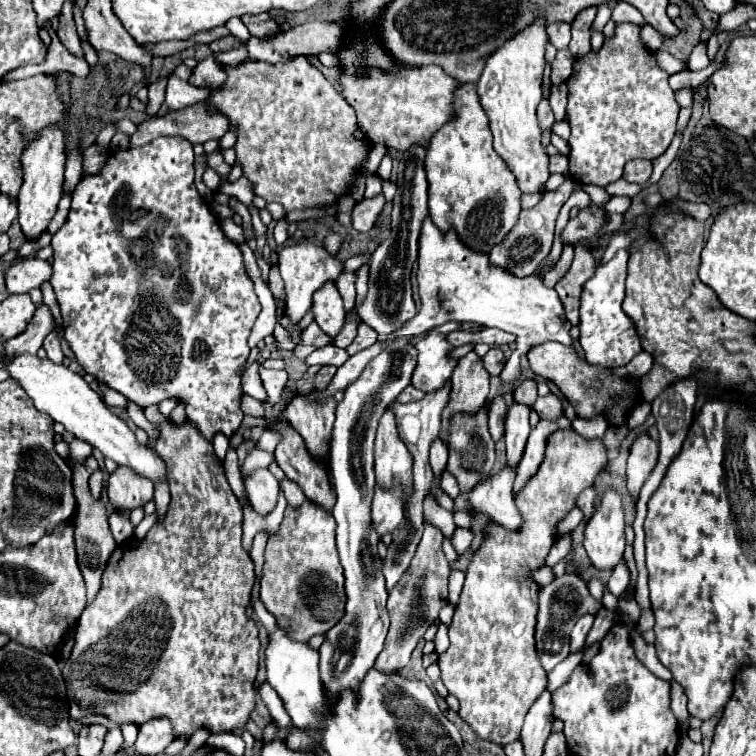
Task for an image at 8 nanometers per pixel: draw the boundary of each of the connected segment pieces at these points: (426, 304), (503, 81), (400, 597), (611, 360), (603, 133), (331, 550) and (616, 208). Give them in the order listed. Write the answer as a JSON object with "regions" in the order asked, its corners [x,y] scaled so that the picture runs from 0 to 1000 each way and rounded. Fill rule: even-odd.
{"regions":[[[[563,288],[556,310],[556,336],[553,336],[553,376],[558,407],[556,413],[532,431],[532,442],[556,444],[563,437],[582,431],[587,426],[627,426],[638,431],[653,431],[683,444],[680,476],[672,476],[661,492],[661,505],[675,508],[688,500],[688,468],[696,468],[704,458],[722,450],[733,450],[754,458],[754,426],[746,415],[746,405],[733,381],[722,381],[720,373],[706,362],[698,368],[680,368],[664,354],[653,354],[646,347],[646,336],[627,336],[595,304],[593,310],[579,307],[579,302]]],[[[709,24],[704,34],[672,53],[646,79],[630,111],[635,138],[648,159],[653,180],[653,198],[680,230],[690,257],[717,254],[728,233],[725,201],[714,188],[714,167],[709,159],[709,140],[717,132],[717,95],[720,95],[720,58],[725,56],[720,24]]],[[[561,690],[561,709],[545,738],[542,754],[537,754],[537,759],[532,762],[532,770],[526,770],[526,775],[521,775],[521,780],[513,788],[511,804],[516,812],[516,831],[511,839],[508,860],[503,862],[495,878],[495,884],[505,892],[524,892],[542,876],[542,865],[550,857],[553,847],[561,841],[566,828],[574,825],[585,802],[593,799],[595,746],[587,738],[585,714],[587,714],[587,706],[582,704],[582,698]]],[[[825,328],[817,331],[807,347],[791,352],[786,368],[780,368],[780,373],[775,373],[770,384],[767,458],[780,481],[791,481],[799,487],[828,484],[841,468],[849,466],[844,439],[839,437],[839,429],[833,429],[833,421],[828,421],[823,410],[828,349],[831,349],[831,331]]],[[[815,32],[812,48],[799,50],[791,69],[759,79],[751,114],[754,153],[754,233],[767,243],[804,246],[823,233],[831,212],[876,206],[894,175],[897,138],[884,114],[884,95],[870,90],[868,69],[847,50],[847,34]]],[[[402,664],[397,672],[378,672],[373,696],[352,720],[349,765],[344,791],[349,804],[381,833],[381,844],[407,849],[415,839],[431,839],[455,815],[455,765],[444,730],[444,690],[439,680]]],[[[812,259],[812,262],[807,262],[807,267],[802,270],[802,280],[804,280],[804,283],[812,283],[812,280],[825,283],[831,275],[833,275],[833,262],[831,262],[831,259]]]]}

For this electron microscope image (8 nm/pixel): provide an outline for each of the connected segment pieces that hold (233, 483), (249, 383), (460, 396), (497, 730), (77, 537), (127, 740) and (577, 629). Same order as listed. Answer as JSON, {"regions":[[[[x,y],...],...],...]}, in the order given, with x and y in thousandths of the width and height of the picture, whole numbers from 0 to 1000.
{"regions":[[[[304,593],[302,601],[299,601],[296,627],[299,627],[299,632],[302,632],[302,640],[304,640],[307,653],[312,656],[312,661],[315,661],[317,669],[323,672],[323,669],[325,669],[325,648],[323,648],[323,643],[320,643],[320,630],[317,630],[317,622],[315,622],[315,603],[312,603],[312,595],[310,595],[310,593]]],[[[336,476],[325,487],[325,492],[320,497],[320,513],[323,513],[323,521],[328,521],[328,524],[333,524],[333,526],[339,526],[344,532],[349,532],[352,529],[352,516],[347,511],[347,503],[344,503],[344,495],[341,495],[341,484],[344,484],[344,479]]],[[[627,466],[608,474],[606,489],[601,489],[598,513],[593,534],[585,545],[585,563],[582,563],[582,582],[593,590],[593,558],[603,548],[627,550],[646,526],[646,505],[648,497],[638,484],[638,474]]],[[[738,569],[728,577],[722,590],[722,606],[706,632],[685,653],[683,669],[690,677],[693,696],[688,704],[664,701],[651,693],[640,712],[638,725],[627,733],[616,757],[616,770],[608,786],[608,796],[601,810],[598,828],[593,833],[595,857],[579,870],[585,886],[585,902],[595,918],[608,926],[608,950],[640,979],[659,987],[669,987],[688,976],[690,955],[709,923],[722,913],[722,889],[717,886],[712,868],[706,865],[706,817],[712,810],[714,775],[701,767],[701,757],[720,749],[720,738],[733,722],[735,693],[759,672],[762,656],[786,640],[788,630],[802,616],[802,595],[796,582],[772,582],[759,569]]],[[[116,603],[114,608],[95,614],[95,643],[98,643],[98,656],[101,656],[101,683],[95,685],[98,720],[101,720],[101,733],[103,733],[103,749],[106,749],[106,757],[114,767],[114,778],[116,778],[116,796],[119,796],[119,791],[124,791],[127,783],[131,783],[135,754],[140,751],[140,743],[153,725],[153,717],[143,698],[140,669],[132,661],[124,661],[119,653],[119,646],[116,646],[116,632],[127,622],[130,622],[130,614],[127,614],[124,603]]],[[[172,958],[159,960],[159,963],[161,963],[161,971],[164,971],[164,981],[161,981],[159,992],[167,992],[167,989],[172,989],[172,987],[177,984],[177,976],[180,976],[180,971],[183,971],[183,963],[180,963],[180,960],[172,960]]],[[[780,812],[770,815],[770,817],[762,823],[762,828],[759,828],[757,836],[754,836],[754,862],[765,862],[765,860],[772,857],[775,839],[778,839],[778,833],[783,831],[783,823],[786,823],[786,815],[780,815]]]]}

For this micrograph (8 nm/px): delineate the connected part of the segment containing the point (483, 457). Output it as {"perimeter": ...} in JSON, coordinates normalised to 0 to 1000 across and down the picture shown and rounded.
{"perimeter":[[[635,542],[627,553],[616,553],[616,558],[601,558],[601,563],[595,563],[595,606],[590,622],[606,635],[611,651],[624,648],[635,635],[646,632],[653,616],[653,585],[643,569],[643,558],[646,545]]]}

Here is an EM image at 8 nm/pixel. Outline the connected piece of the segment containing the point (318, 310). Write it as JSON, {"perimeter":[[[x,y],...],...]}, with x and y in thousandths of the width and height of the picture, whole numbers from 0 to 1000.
{"perimeter":[[[434,373],[431,378],[426,378],[426,384],[421,384],[421,389],[415,389],[413,413],[415,413],[418,429],[442,452],[442,447],[450,442],[450,437],[458,429],[458,410],[452,405],[452,394],[447,384],[442,381],[442,373]]]}

